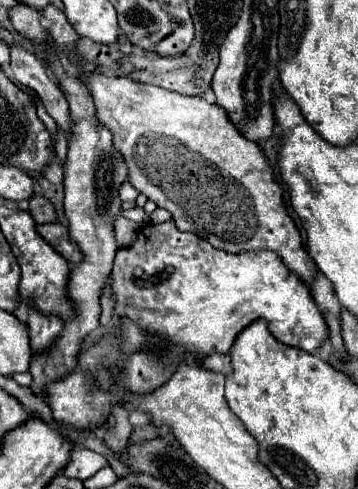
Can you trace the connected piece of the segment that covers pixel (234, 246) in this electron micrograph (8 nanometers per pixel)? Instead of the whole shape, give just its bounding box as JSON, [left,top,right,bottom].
[81,73,317,287]

